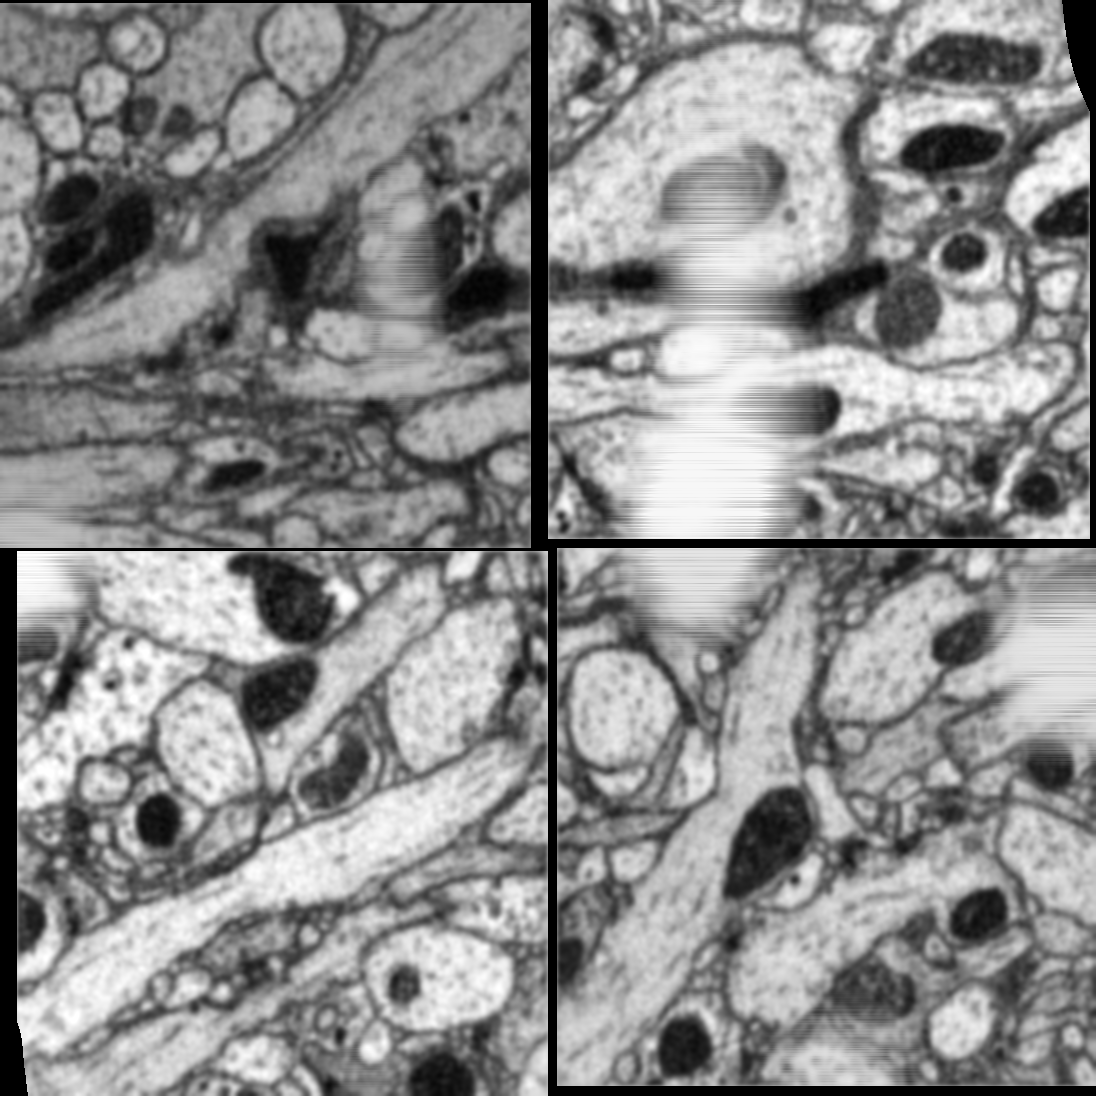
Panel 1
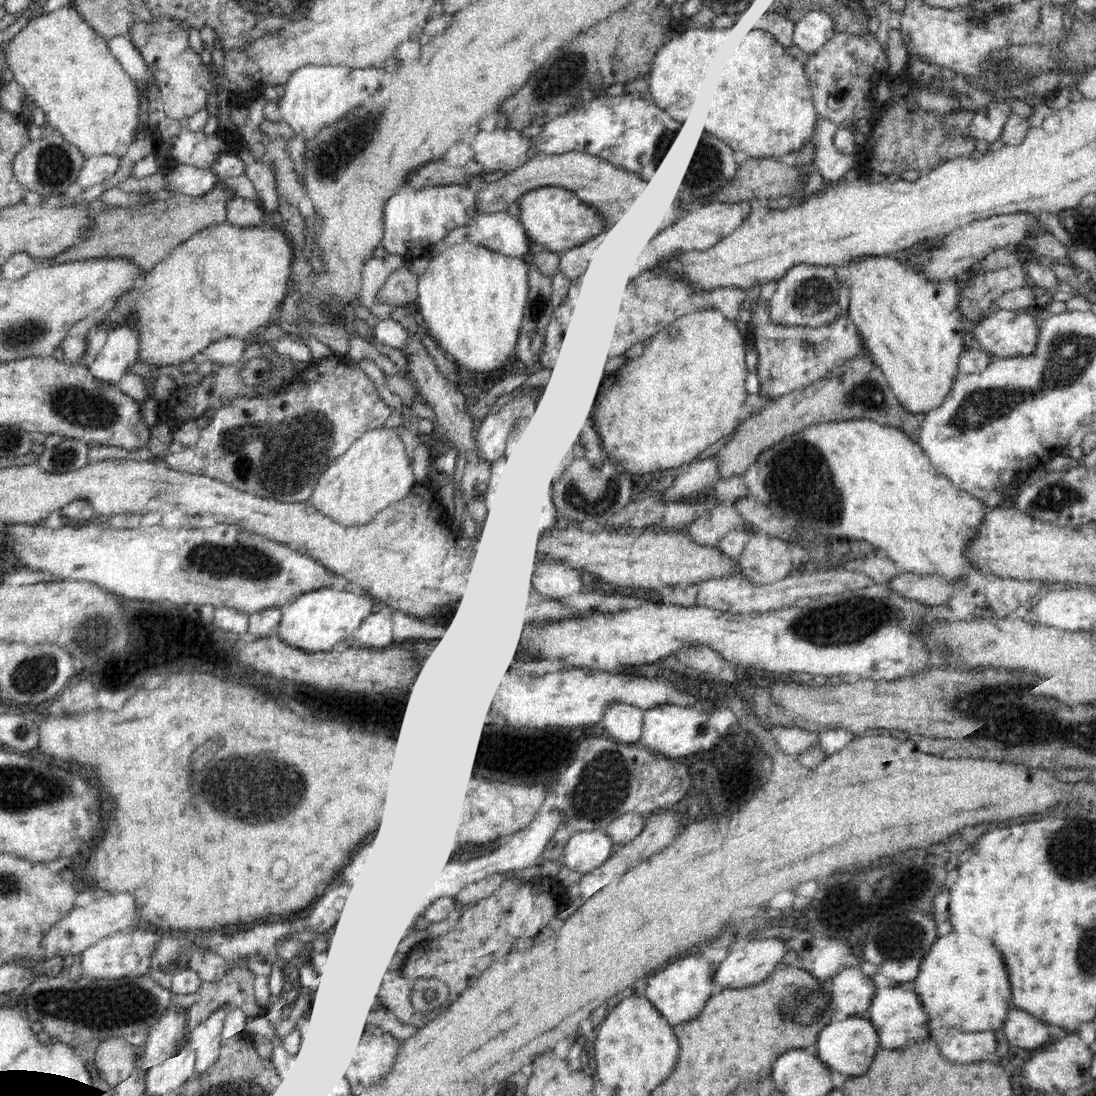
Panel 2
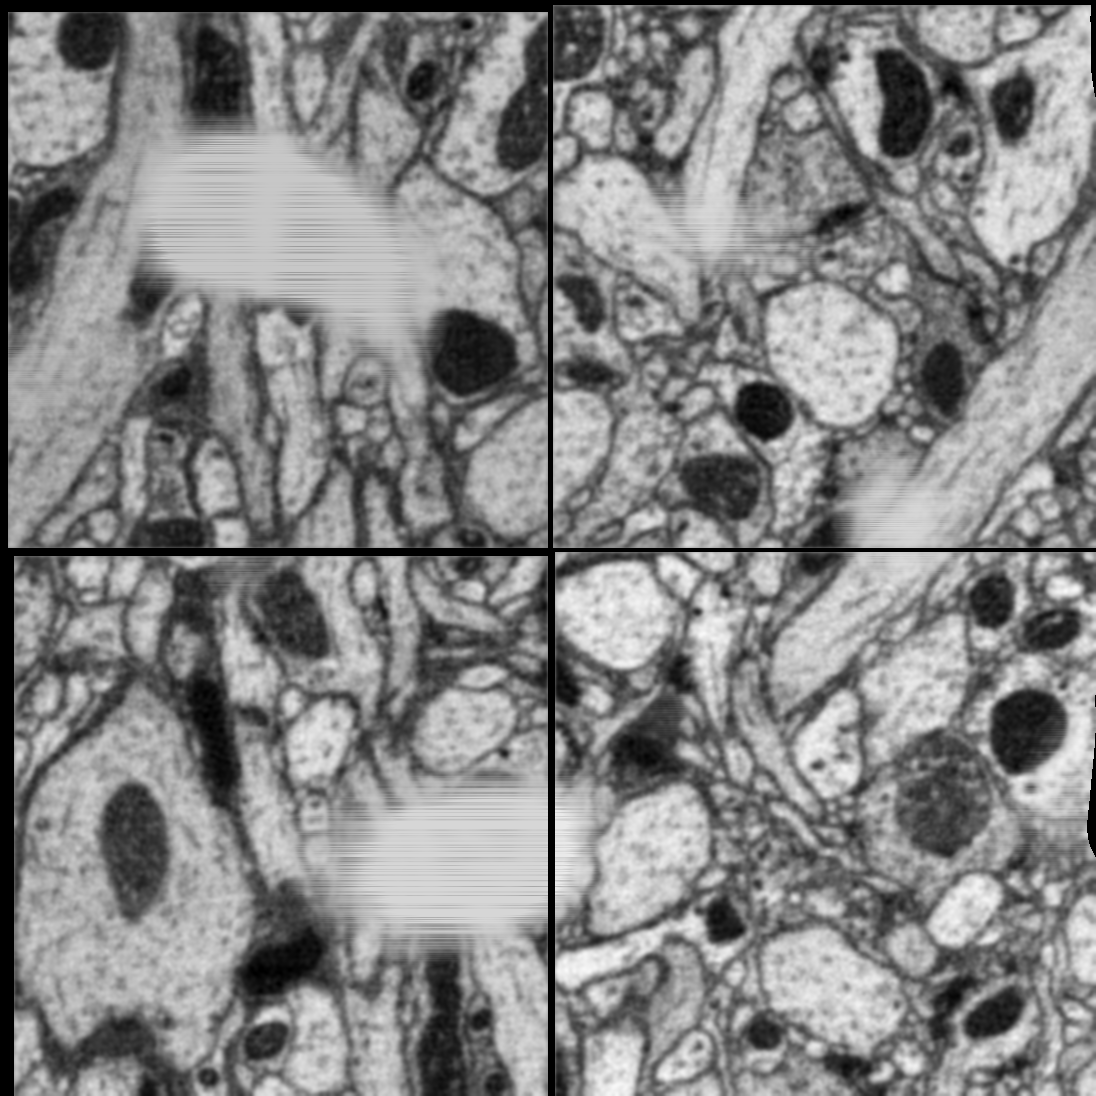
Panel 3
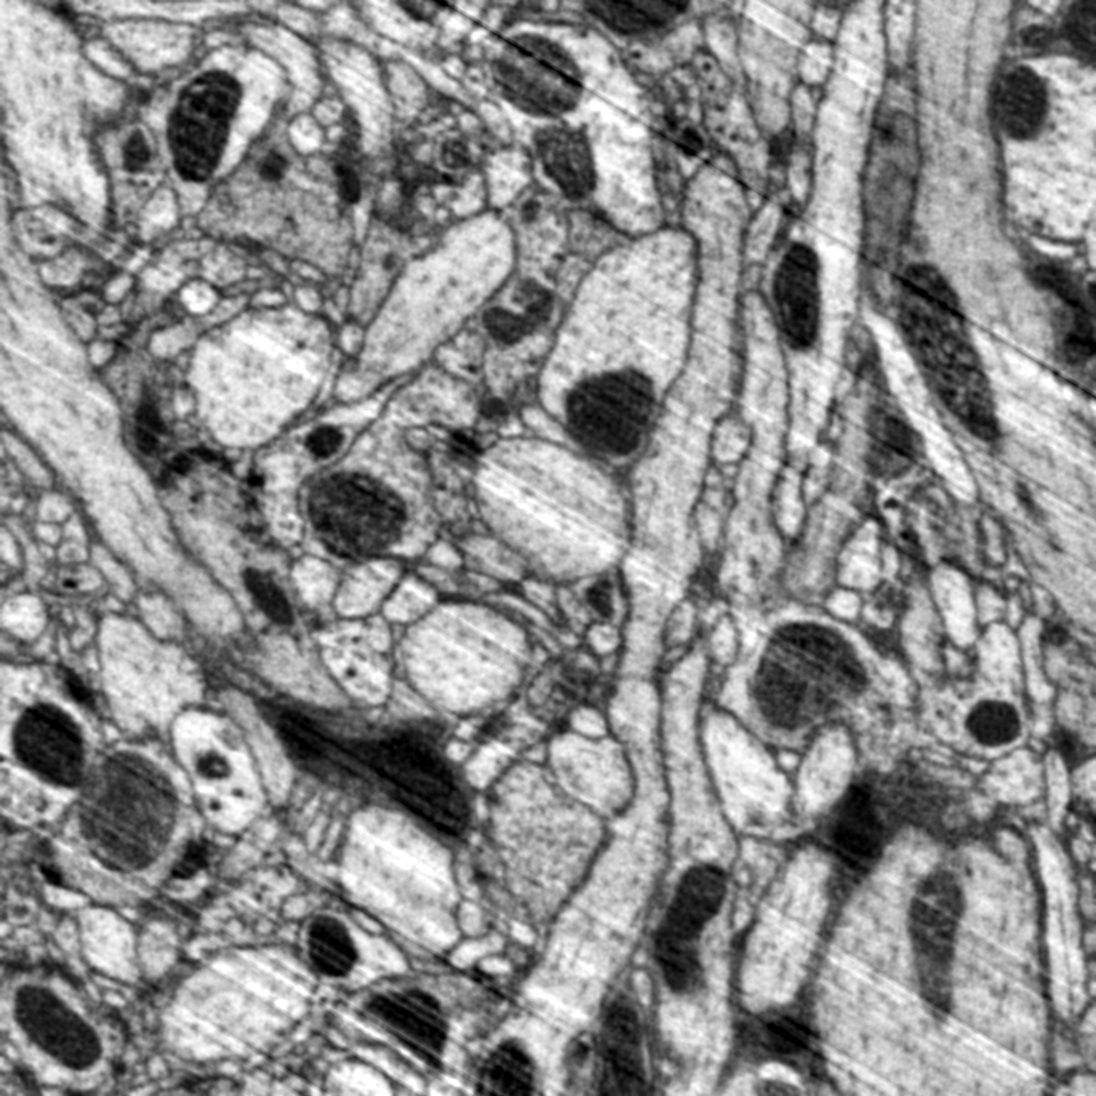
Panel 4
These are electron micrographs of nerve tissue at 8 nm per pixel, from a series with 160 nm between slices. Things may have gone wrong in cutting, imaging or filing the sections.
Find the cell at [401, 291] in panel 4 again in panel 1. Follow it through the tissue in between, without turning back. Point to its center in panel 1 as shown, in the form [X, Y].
[208, 753]

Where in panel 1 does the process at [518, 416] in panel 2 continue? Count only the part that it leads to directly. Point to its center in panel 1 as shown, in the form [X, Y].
[581, 559]

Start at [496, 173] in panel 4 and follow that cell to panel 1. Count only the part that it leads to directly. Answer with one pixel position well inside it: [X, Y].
[103, 783]

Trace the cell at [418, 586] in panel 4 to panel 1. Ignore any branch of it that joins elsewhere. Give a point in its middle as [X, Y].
[612, 784]

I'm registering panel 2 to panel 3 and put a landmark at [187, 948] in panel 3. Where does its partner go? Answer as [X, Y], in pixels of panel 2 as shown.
[138, 740]

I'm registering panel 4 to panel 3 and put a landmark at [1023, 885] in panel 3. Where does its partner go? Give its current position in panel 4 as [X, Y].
[39, 904]

